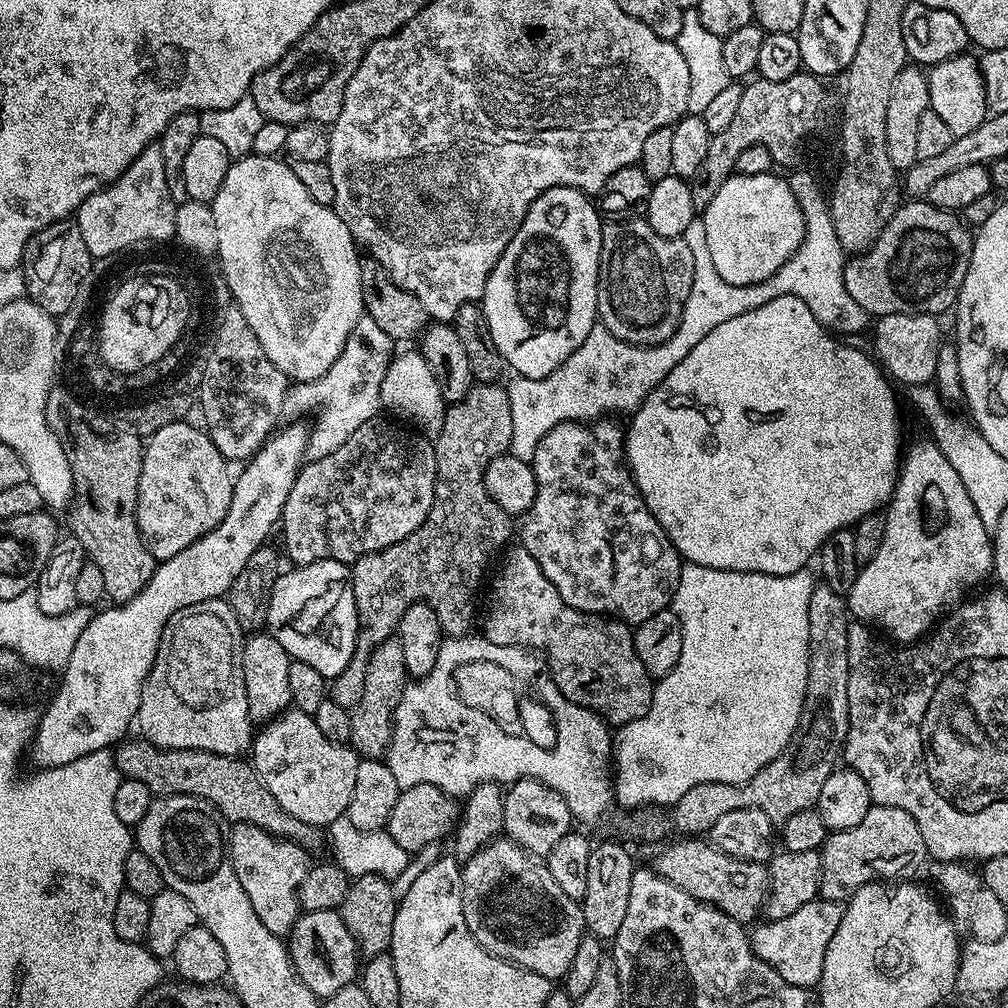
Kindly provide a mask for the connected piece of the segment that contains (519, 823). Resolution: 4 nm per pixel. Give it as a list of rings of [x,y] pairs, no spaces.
[[[523,779],[516,781],[504,794],[503,835],[515,842],[533,858],[547,858],[550,850],[567,832],[573,831],[574,817],[566,798],[540,780]]]

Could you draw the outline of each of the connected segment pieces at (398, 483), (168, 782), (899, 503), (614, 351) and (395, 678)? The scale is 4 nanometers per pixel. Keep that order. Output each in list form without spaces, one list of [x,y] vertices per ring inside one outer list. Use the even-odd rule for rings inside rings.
[[[383,419],[358,426],[338,450],[317,460],[308,460],[301,467],[290,490],[290,498],[286,498],[282,517],[283,551],[286,556],[288,551],[293,565],[313,564],[319,560],[337,560],[351,565],[371,552],[381,552],[402,542],[427,518],[434,502],[436,450],[433,441],[412,430],[403,432],[395,428],[400,426]]]
[[[143,738],[129,739],[115,749],[116,769],[121,777],[142,782],[157,797],[197,796],[215,806],[224,819],[232,824],[249,824],[266,830],[271,836],[297,844],[309,854],[325,847],[325,829],[310,826],[294,814],[286,814],[282,805],[260,780],[255,768],[247,759],[235,756],[219,756],[202,750],[174,750],[159,748]],[[129,743],[129,744],[128,744]]]
[[[932,438],[916,440],[909,448],[907,445],[900,474],[896,477],[896,489],[886,505],[884,521],[886,534],[882,534],[878,554],[874,554],[874,558],[861,567],[854,586],[846,594],[848,610],[865,626],[876,630],[884,628],[885,634],[896,640],[916,642],[925,635],[926,630],[933,627],[934,622],[957,607],[987,572],[989,575],[993,571],[992,538],[958,478],[958,471],[954,470]]]
[[[698,280],[693,281],[690,286],[690,294],[684,303],[682,318],[678,322],[674,334],[670,338],[666,338],[666,342],[627,344],[625,340],[618,339],[609,328],[598,322],[590,330],[590,334],[586,334],[586,342],[582,342],[582,346],[578,346],[578,350],[574,350],[574,354],[570,354],[570,358],[566,358],[566,362],[562,362],[562,366],[558,366],[558,370],[554,370],[554,374],[546,374],[546,378],[537,380],[516,376],[512,378],[512,381],[507,381],[506,387],[512,415],[511,454],[517,456],[518,459],[531,461],[538,442],[554,426],[573,422],[591,422],[607,417],[609,414],[616,414],[612,412],[628,414],[639,408],[641,402],[659,386],[662,378],[666,378],[666,374],[670,374],[670,370],[674,370],[674,366],[678,366],[678,362],[682,362],[682,358],[686,358],[686,354],[690,354],[690,350],[694,350],[694,346],[698,346],[696,324],[700,324],[700,300],[696,300],[696,288],[701,288]]]
[[[381,639],[369,651],[366,682],[362,682],[362,698],[351,709],[350,746],[357,756],[365,760],[378,760],[387,753],[388,744],[392,740],[392,716],[396,713],[396,707],[404,693],[404,685],[409,680],[399,639]]]

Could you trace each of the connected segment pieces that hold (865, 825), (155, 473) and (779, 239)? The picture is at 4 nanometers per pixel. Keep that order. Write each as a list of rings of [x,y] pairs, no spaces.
[[[874,806],[858,822],[858,826],[850,826],[846,830],[832,832],[825,840],[820,854],[820,890],[819,899],[847,901],[853,892],[873,882],[888,882],[899,874],[903,868],[925,859],[922,830],[918,830],[918,822],[910,818],[906,810],[898,810],[894,806],[881,808]]]
[[[179,422],[162,426],[152,436],[147,437],[143,445],[144,461],[140,467],[138,478],[138,502],[136,503],[136,522],[142,542],[146,550],[157,562],[174,558],[174,554],[182,554],[186,546],[198,542],[230,510],[230,498],[232,497],[232,485],[234,483],[233,473],[228,473],[229,461],[214,446],[207,431],[203,427],[190,424],[191,422]]]
[[[772,172],[729,176],[710,206],[702,209],[710,262],[734,286],[758,284],[768,279],[798,251],[804,240],[805,221],[789,181]]]

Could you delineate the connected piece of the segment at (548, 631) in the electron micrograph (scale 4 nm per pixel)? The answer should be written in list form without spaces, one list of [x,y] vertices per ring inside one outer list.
[[[512,547],[503,553],[500,573],[492,580],[492,597],[482,629],[484,639],[498,646],[542,654],[547,675],[558,690],[570,702],[599,713],[609,725],[629,724],[634,718],[642,718],[650,710],[654,680],[642,666],[642,658],[638,658],[633,629],[622,620],[566,606],[558,590],[554,590],[554,582],[542,574],[531,554],[525,548]]]

